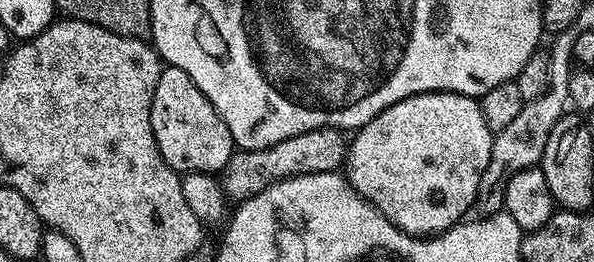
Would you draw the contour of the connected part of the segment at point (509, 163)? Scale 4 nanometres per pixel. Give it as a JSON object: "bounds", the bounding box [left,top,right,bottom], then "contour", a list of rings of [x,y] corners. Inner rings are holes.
{"bounds":[475,32,572,218],"contour":[[[571,32],[561,33],[555,38],[556,41],[550,48],[550,83],[546,92],[533,101],[524,102],[522,111],[518,111],[518,116],[502,127],[500,133],[495,134],[492,139],[492,150],[490,151],[490,163],[486,163],[486,171],[478,183],[478,195],[476,196],[475,212],[481,218],[490,217],[493,213],[503,210],[506,199],[506,183],[518,175],[518,171],[530,169],[540,164],[540,157],[544,154],[546,139],[550,139],[550,131],[554,131],[554,123],[558,123],[560,118],[565,116],[569,108],[568,100],[568,75],[570,72],[570,62],[572,55]]]}

